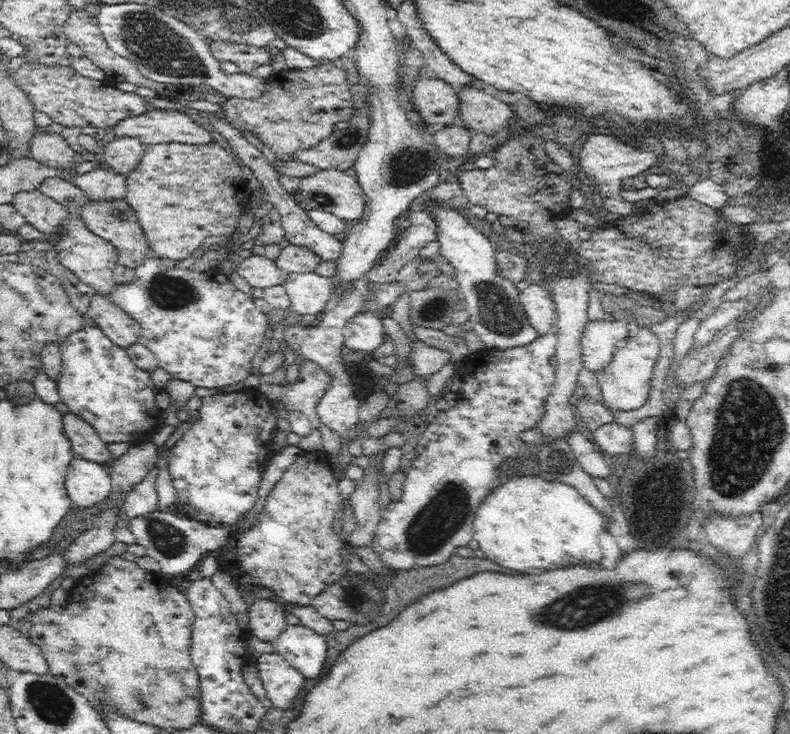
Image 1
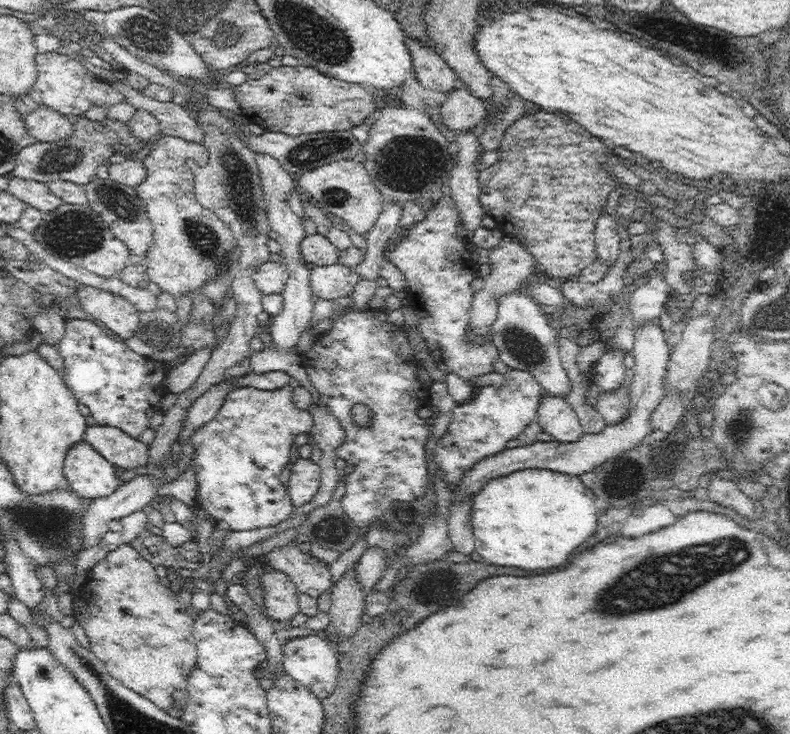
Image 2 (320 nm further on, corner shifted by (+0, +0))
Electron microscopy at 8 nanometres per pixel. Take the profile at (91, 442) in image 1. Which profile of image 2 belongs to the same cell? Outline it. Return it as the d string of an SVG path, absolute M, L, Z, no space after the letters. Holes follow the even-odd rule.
M96 424L86 428L83 439L116 467L121 466L125 469L138 468L139 466L145 466L146 462L148 462L148 444L130 437L120 428Z

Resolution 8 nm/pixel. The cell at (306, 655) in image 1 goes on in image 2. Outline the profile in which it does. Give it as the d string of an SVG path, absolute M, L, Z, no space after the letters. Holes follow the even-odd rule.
M326 634L323 637L319 635L307 635L290 639L282 646L282 662L285 674L289 674L294 680L299 680L304 686L307 686L319 699L328 698L338 682L338 665L337 653L331 637Z

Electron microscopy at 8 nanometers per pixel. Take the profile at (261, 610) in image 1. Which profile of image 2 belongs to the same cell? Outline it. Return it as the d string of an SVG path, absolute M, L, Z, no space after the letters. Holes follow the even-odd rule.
M266 568L261 585L263 609L270 620L290 621L299 612L298 589L284 572Z

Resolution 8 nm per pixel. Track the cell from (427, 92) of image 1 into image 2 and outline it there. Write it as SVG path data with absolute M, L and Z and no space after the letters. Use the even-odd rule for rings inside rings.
M410 41L408 51L412 56L415 77L424 88L449 93L459 85L456 73L439 56L434 47Z

